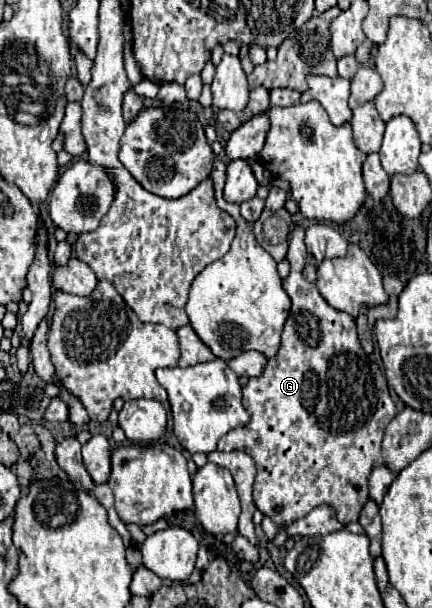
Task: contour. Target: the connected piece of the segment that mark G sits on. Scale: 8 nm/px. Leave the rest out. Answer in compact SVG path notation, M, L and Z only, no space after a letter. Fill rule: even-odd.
M294 227L292 231L288 262L290 273L283 279L283 288L292 299L292 311L284 323L280 349L276 357L268 361L262 377L250 379L242 389L242 405L250 413L250 423L246 427L228 431L218 441L220 451L244 451L254 459L254 503L276 523L276 545L282 545L288 539L284 533L288 525L306 517L320 505L332 505L336 509L338 521L342 523L358 521L358 515L368 501L368 475L374 467L384 463L380 451L384 429L398 413L388 393L386 377L378 365L370 365L366 353L360 347L354 319L348 313L340 313L330 307L316 285L304 279L302 269L306 265L306 245L302 227Z

